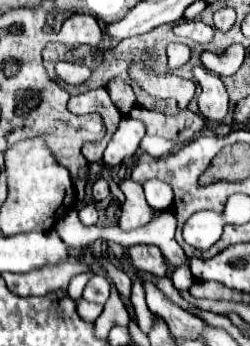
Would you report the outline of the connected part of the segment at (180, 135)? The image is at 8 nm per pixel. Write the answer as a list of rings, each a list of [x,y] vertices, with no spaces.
[[[183,105],[179,107],[179,113],[173,117],[165,117],[163,113],[135,106],[130,112],[130,117],[143,121],[147,135],[177,141],[177,143],[191,141],[193,137],[199,137],[207,129],[213,131],[215,135],[227,135],[231,131],[231,127],[223,123],[211,129],[201,113],[189,111]]]

